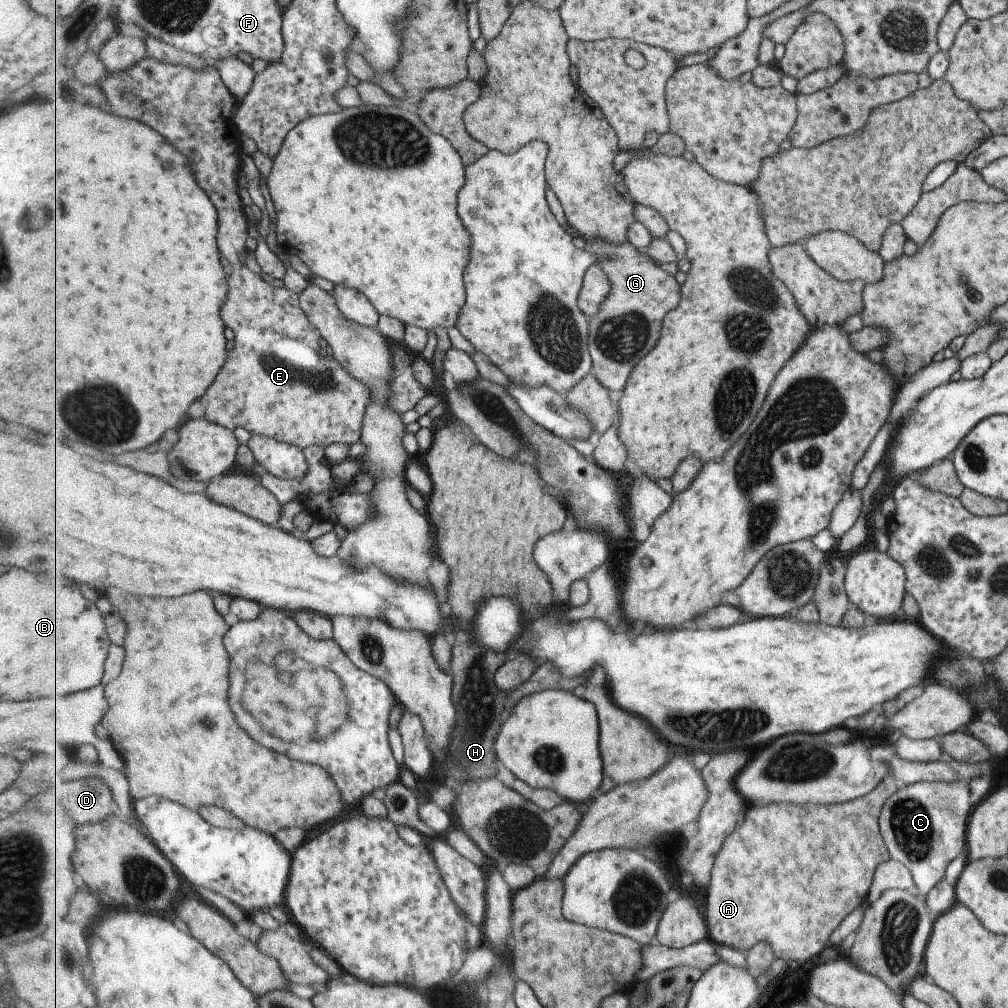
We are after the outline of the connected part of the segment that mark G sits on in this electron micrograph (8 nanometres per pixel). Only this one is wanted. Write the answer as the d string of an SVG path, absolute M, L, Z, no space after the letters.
M597 240L586 242L585 248L601 258L601 268L605 268L613 284L613 294L590 320L592 370L605 387L621 392L641 360L658 346L665 317L680 305L683 285L675 276L657 266L649 255L645 256L645 250L635 248L631 242L613 246Z

